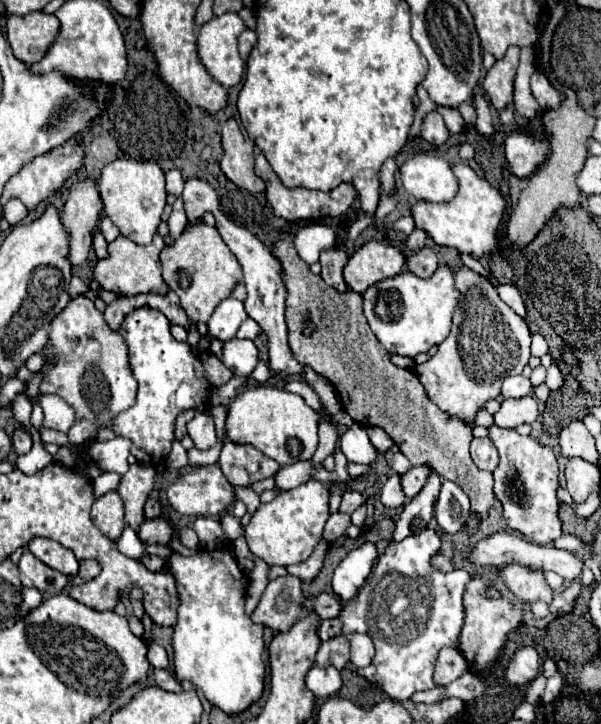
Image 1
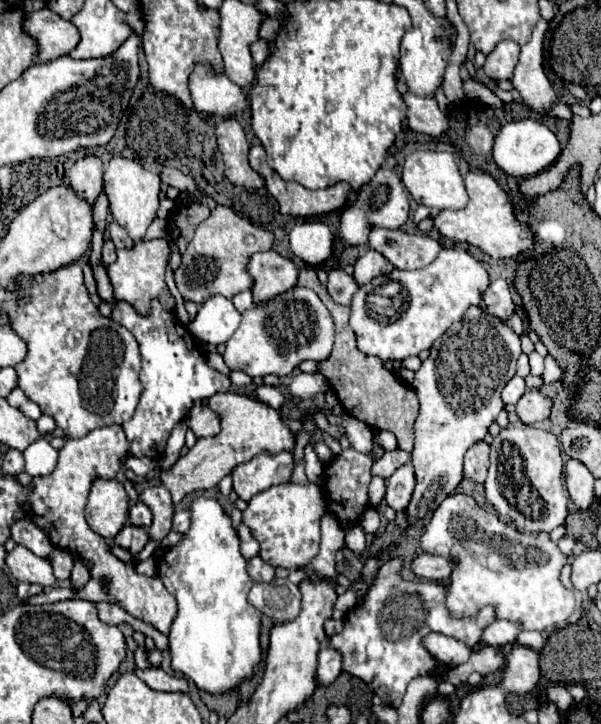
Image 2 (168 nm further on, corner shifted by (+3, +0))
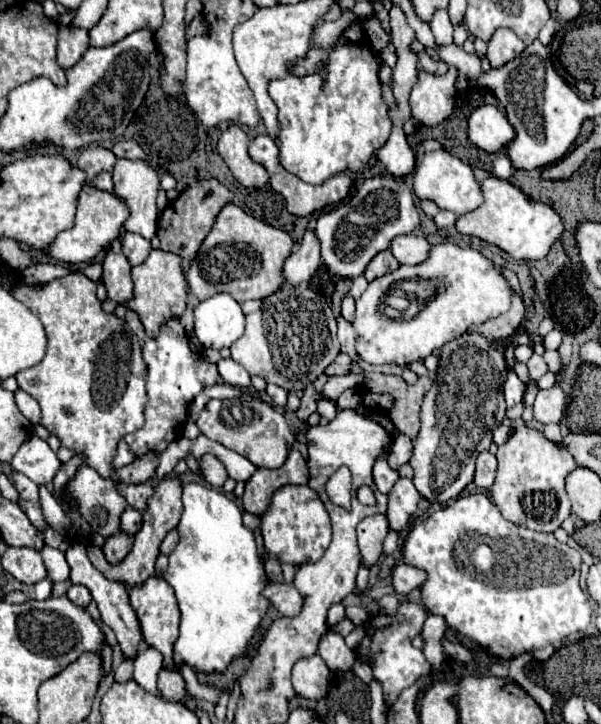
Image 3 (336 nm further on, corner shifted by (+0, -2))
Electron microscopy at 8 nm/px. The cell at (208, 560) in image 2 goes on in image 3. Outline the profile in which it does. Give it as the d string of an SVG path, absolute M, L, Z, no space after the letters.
M199 482L183 484L183 516L177 524L179 542L169 556L169 568L165 580L173 586L179 610L181 630L173 646L175 662L185 662L193 670L201 672L223 672L235 656L245 654L247 642L253 638L269 602L261 596L267 586L267 574L257 554L253 532L243 526L241 510L221 490L203 486Z

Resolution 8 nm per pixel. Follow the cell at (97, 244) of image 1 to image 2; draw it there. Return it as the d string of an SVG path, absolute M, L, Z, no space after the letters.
M106 236L106 238L104 238L104 246L102 246L102 264L108 266L108 264L112 264L114 260L116 260L116 248L114 248L112 240Z

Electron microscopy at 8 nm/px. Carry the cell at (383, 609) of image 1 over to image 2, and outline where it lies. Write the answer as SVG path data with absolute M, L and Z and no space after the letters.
M396 556L396 558L390 558L380 568L374 584L370 586L370 590L364 596L364 600L360 602L360 606L354 608L344 618L342 632L328 640L328 646L336 648L342 654L342 670L352 674L352 676L362 678L372 688L374 694L378 694L388 706L394 706L394 708L400 706L400 700L402 700L402 696L406 692L406 686L412 678L428 676L428 674L434 672L434 668L438 668L438 658L432 656L422 644L424 636L428 636L432 632L438 632L438 634L444 634L444 636L450 636L450 638L456 638L456 640L464 642L468 648L474 648L480 642L482 630L488 624L492 624L494 618L496 618L496 608L492 608L488 604L478 612L476 622L468 620L466 616L456 620L456 616L452 616L452 612L448 612L448 608L444 604L444 586L440 582L406 582L406 580L402 580L402 576L400 576L402 564L404 564L404 560L400 556Z

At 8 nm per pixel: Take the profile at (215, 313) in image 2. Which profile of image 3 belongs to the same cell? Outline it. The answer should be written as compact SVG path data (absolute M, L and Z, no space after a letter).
M215 294L201 300L195 308L195 336L205 348L229 348L243 336L245 314L229 294Z

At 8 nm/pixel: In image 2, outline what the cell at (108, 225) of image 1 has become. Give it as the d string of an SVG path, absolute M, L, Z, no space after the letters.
M112 222L108 226L108 234L110 234L110 240L114 242L116 248L132 248L132 244L134 244L134 240L128 236L128 232L116 222Z

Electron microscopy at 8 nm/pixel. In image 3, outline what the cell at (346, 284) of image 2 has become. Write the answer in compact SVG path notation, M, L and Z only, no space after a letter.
M349 294L343 298L341 316L343 316L347 322L353 322L353 318L355 318L355 300L353 300Z

